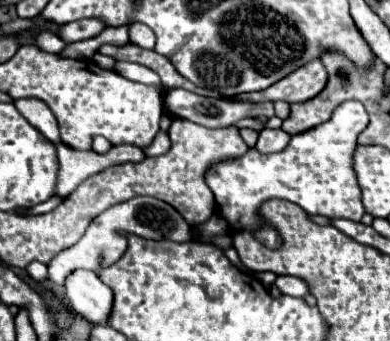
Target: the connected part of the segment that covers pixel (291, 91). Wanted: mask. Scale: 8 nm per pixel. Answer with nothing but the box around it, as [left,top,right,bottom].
[249,61,327,103]

